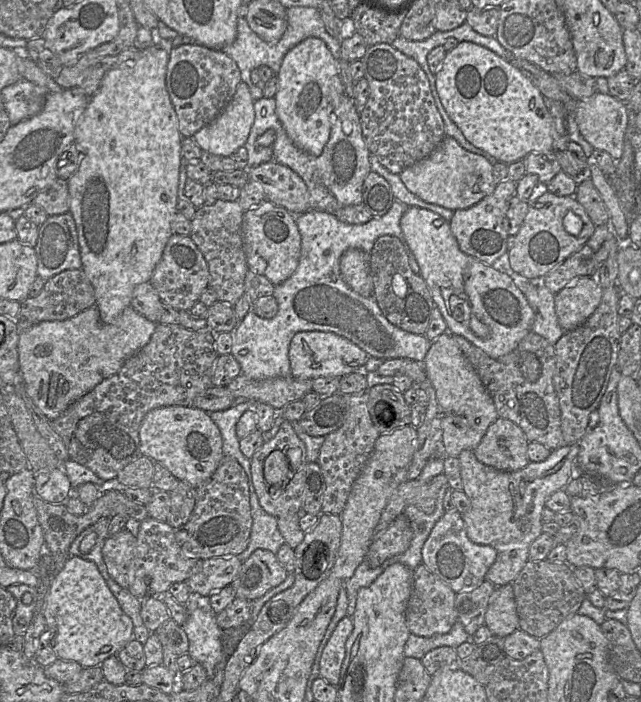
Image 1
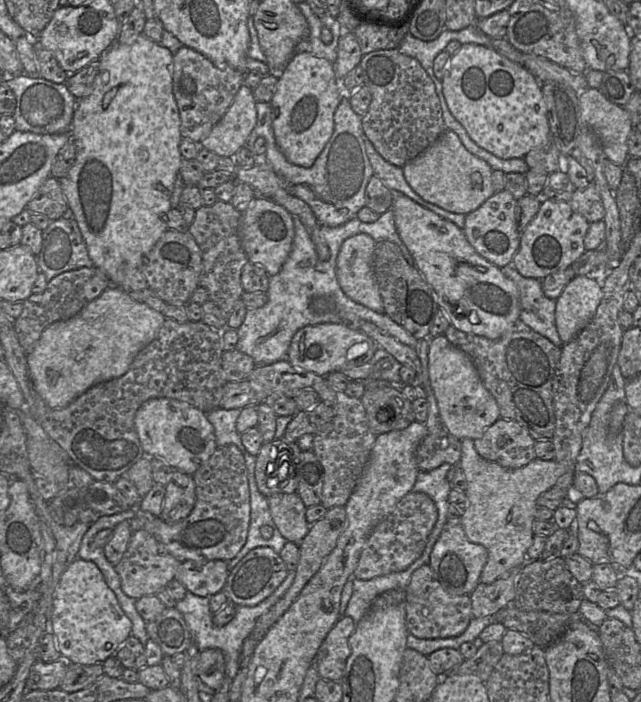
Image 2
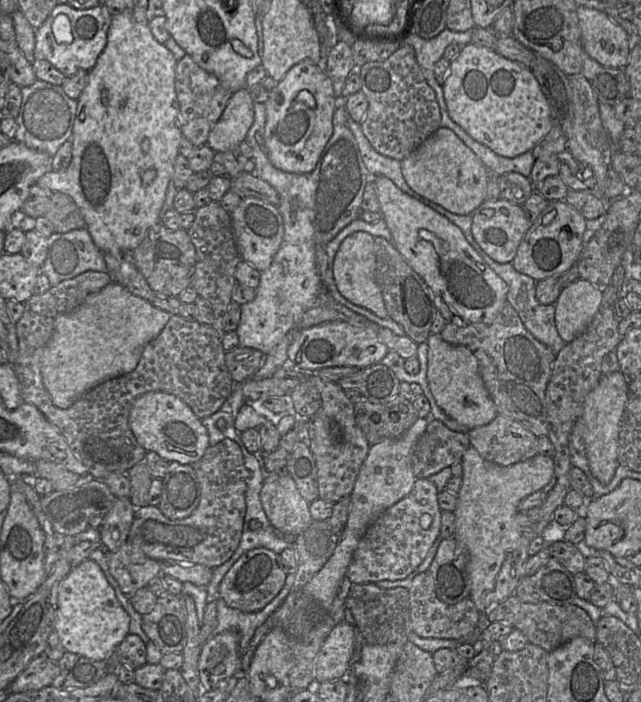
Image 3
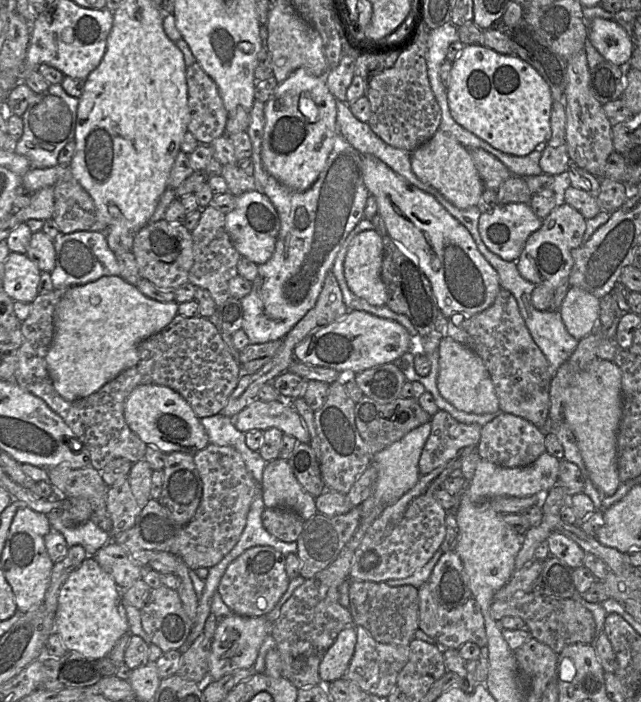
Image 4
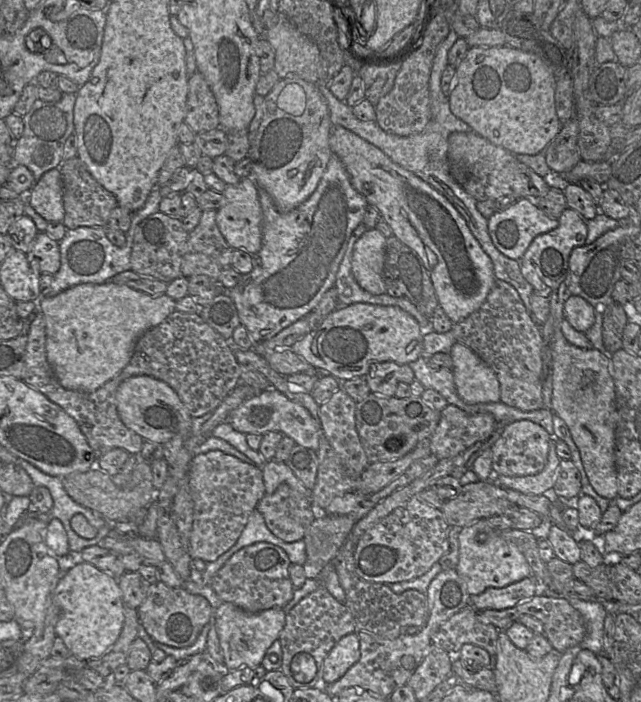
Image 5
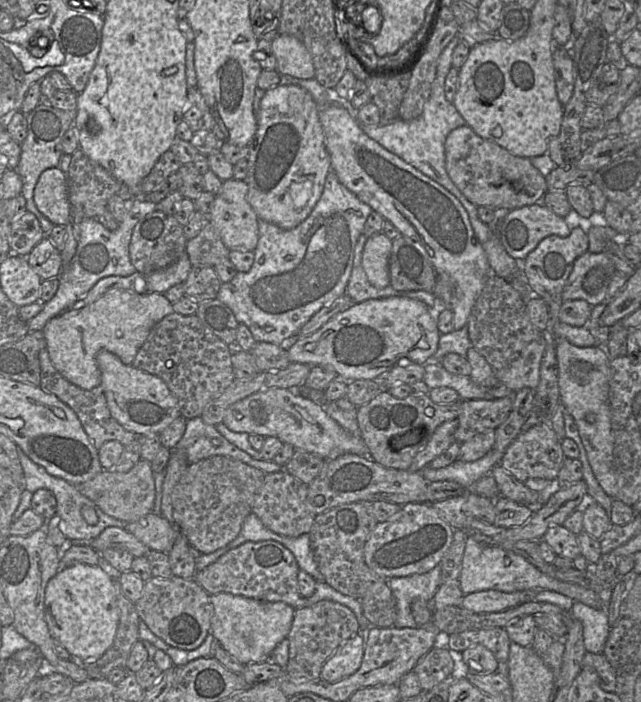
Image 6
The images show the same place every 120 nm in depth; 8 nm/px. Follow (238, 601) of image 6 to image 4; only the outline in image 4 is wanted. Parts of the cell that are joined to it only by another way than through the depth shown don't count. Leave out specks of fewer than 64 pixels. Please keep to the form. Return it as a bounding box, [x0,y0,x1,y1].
[209,613,273,681]

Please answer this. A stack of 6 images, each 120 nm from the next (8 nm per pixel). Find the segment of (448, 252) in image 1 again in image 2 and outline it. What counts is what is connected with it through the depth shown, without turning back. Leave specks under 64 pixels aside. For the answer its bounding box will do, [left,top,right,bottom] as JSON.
[392,193,520,339]

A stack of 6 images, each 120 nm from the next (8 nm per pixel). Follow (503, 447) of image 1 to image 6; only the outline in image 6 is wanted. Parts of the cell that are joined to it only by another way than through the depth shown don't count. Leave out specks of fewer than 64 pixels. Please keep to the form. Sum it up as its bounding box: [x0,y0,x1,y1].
[499,424,564,482]

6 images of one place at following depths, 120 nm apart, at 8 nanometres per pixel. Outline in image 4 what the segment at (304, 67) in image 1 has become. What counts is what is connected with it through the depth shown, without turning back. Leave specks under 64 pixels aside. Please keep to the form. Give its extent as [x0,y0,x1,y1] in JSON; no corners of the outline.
[261,68,338,191]

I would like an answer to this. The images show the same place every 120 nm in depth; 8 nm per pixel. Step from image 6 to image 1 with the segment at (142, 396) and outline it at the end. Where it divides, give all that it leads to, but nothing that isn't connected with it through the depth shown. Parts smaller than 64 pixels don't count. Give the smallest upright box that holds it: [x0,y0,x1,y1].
[139,406,224,489]

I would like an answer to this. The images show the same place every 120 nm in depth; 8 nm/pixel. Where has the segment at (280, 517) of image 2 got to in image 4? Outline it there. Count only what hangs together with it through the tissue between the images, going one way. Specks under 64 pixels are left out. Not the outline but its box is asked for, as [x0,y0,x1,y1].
[261,459,318,521]

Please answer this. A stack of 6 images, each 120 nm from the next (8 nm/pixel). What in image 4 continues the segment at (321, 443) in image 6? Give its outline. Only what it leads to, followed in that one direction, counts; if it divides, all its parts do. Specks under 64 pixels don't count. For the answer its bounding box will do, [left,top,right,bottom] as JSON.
[233,399,310,444]

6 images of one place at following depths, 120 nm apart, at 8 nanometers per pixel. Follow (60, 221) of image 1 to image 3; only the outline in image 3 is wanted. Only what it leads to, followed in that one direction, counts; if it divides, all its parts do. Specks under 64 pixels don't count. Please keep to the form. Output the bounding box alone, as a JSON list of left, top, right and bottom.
[40,228,108,286]

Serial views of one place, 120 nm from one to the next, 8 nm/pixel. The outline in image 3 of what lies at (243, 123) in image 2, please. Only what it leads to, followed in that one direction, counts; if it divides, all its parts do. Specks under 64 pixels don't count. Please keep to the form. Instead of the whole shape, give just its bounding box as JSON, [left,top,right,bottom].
[206,88,254,152]

